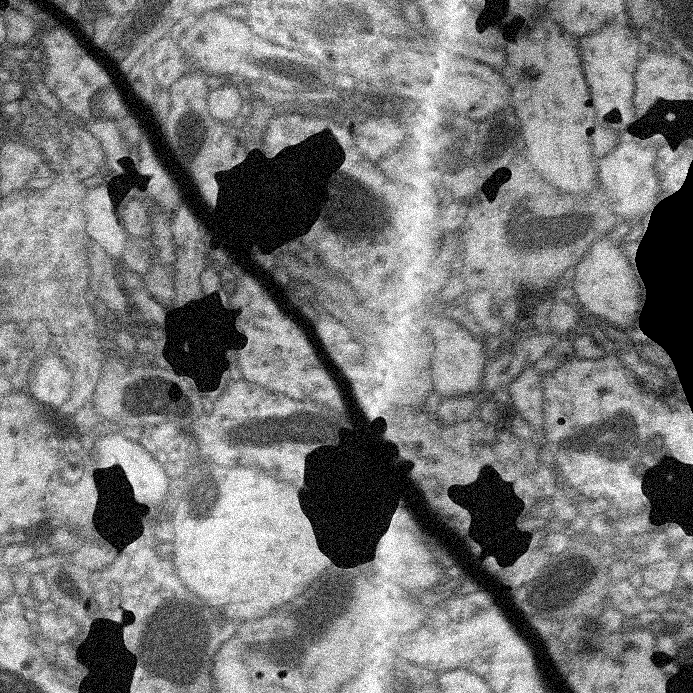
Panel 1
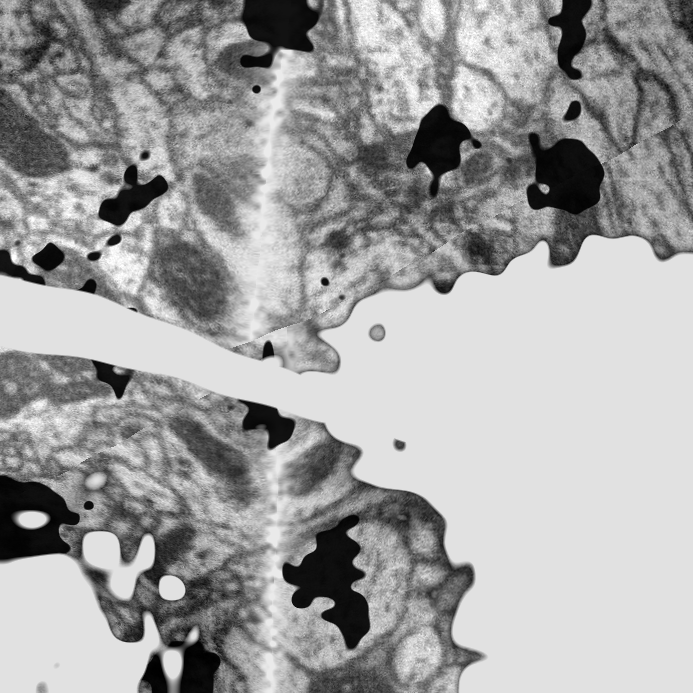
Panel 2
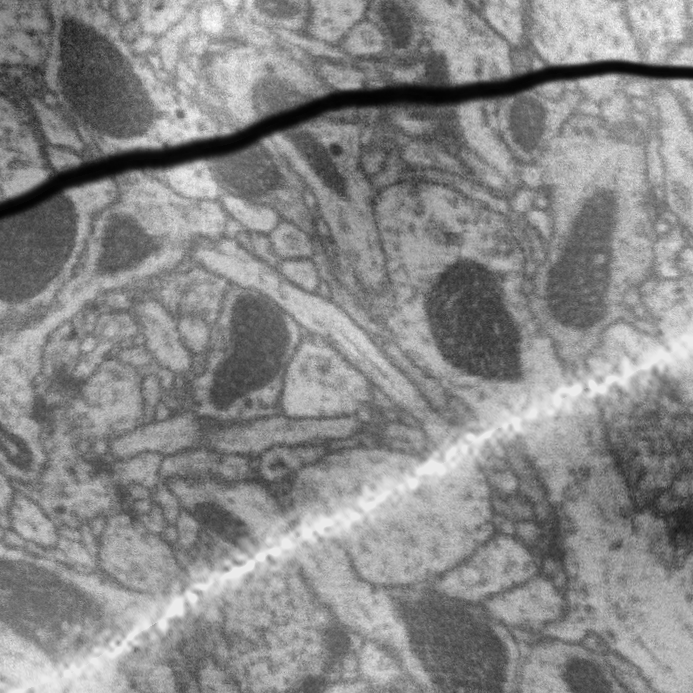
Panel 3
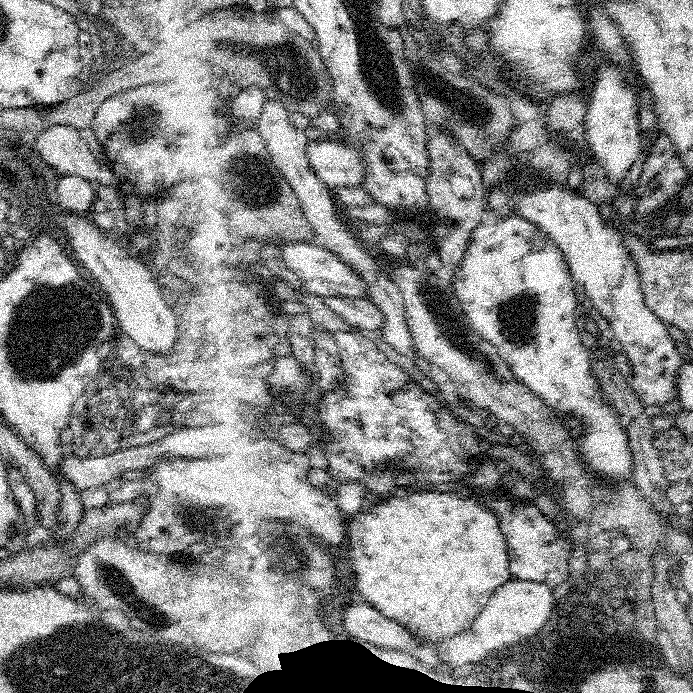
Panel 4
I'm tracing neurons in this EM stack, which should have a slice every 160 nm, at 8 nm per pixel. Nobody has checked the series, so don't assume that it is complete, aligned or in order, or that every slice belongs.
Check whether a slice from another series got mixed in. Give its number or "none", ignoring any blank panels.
none

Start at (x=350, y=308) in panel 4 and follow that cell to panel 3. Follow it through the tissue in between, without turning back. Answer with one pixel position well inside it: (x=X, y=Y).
(x=288, y=241)

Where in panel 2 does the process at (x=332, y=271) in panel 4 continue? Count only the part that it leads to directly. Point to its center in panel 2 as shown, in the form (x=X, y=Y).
(x=155, y=301)

